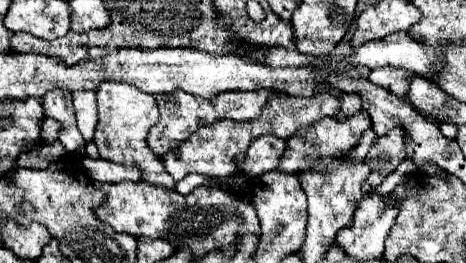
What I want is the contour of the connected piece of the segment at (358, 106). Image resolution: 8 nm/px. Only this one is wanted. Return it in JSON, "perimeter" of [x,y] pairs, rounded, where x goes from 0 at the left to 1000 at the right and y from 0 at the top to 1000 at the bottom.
{"perimeter":[[[738,357],[738,373],[730,373],[730,441],[734,449],[760,441],[768,418],[777,418],[777,388],[764,357]]]}

